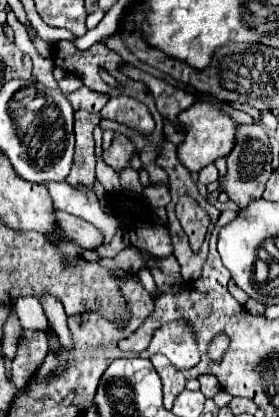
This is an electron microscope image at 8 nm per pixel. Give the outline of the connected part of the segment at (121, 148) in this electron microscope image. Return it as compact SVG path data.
M115 134L115 140L113 140L109 152L103 154L103 160L105 160L111 168L115 168L115 170L119 172L121 168L127 168L131 154L135 154L135 150L133 150L133 144L127 140L127 136Z

